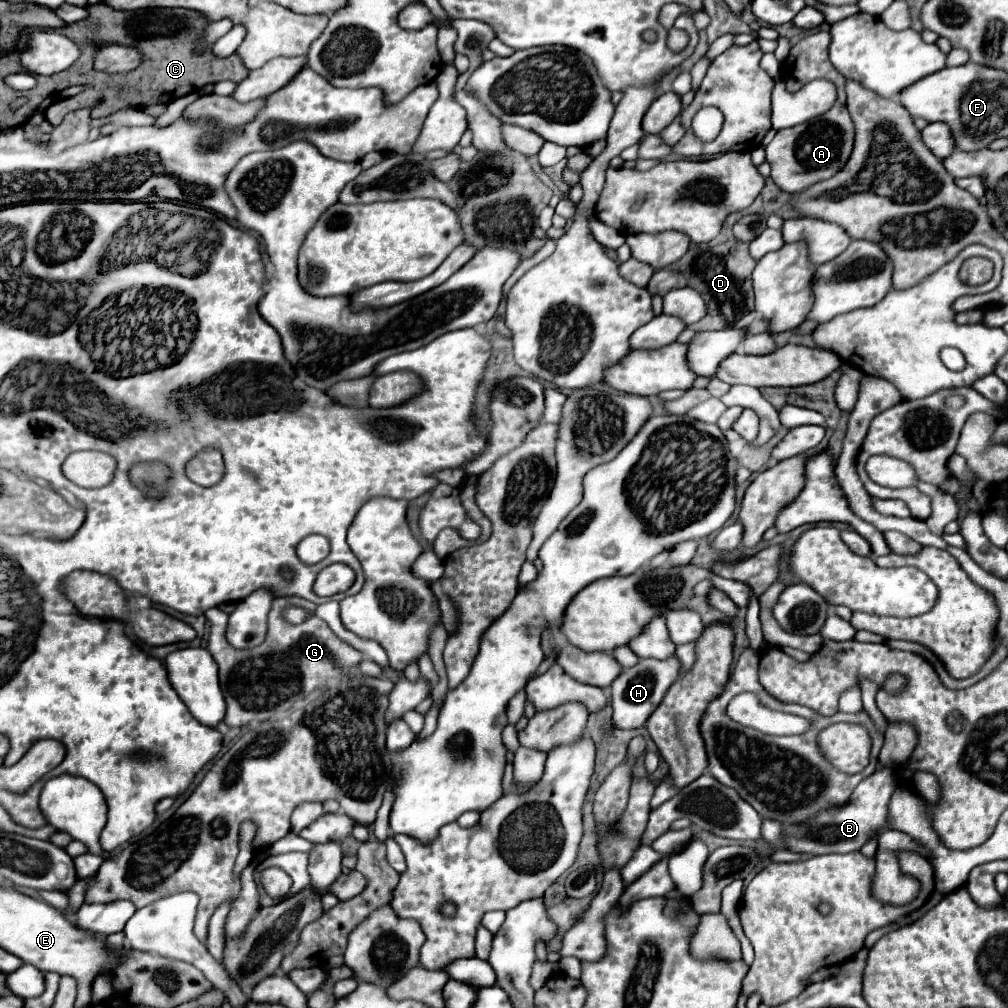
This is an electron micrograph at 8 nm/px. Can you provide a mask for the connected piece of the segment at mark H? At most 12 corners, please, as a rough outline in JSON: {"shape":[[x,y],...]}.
{"shape":[[676,656],[640,660],[610,686],[612,726],[646,724],[680,676]]}

